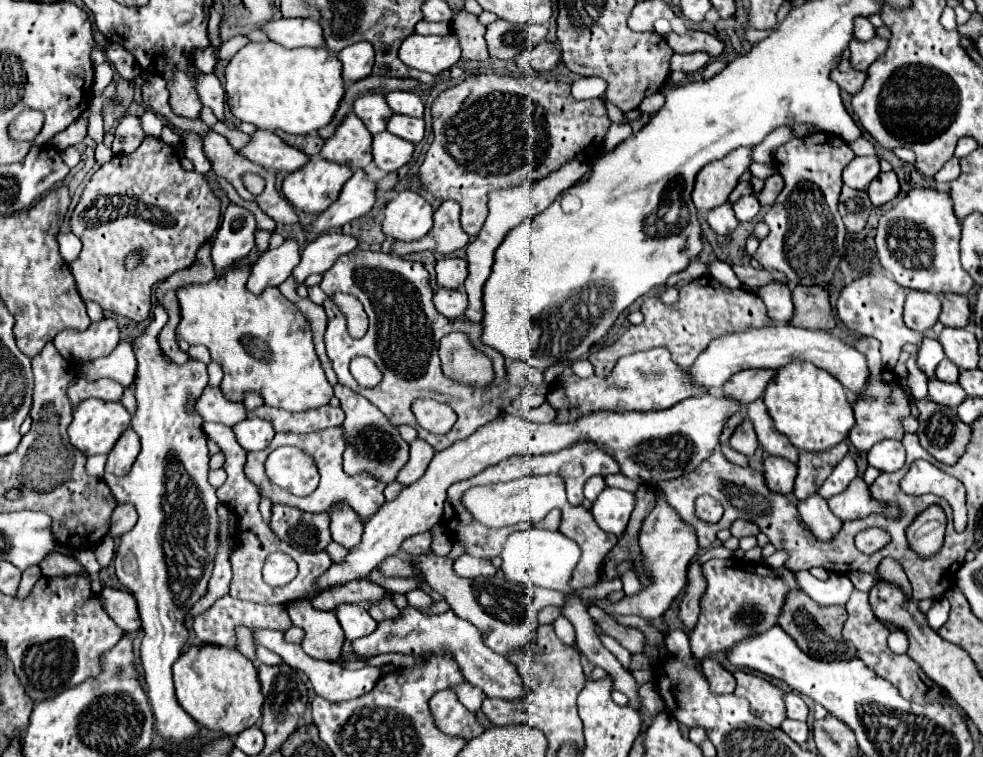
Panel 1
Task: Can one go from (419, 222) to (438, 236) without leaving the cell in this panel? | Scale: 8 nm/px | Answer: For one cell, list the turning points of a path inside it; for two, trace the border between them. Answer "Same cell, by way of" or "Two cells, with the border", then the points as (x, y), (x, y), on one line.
Two cells, with the border (393, 241), (398, 241), (399, 243), (408, 243), (421, 240), (432, 229), (433, 213), (435, 212), (435, 210)

